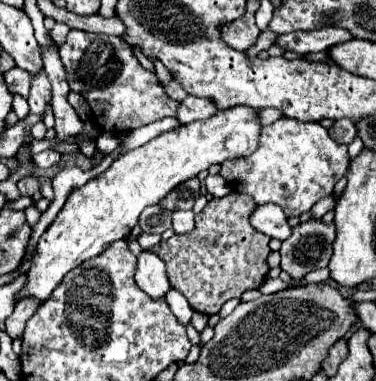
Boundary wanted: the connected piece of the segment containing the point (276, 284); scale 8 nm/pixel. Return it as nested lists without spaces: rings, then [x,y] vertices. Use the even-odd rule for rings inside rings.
[[[267,278],[263,282],[262,286],[260,286],[259,291],[263,295],[269,295],[285,290],[286,288],[288,288],[288,284],[286,284],[286,282],[282,281],[280,278],[276,279]]]

